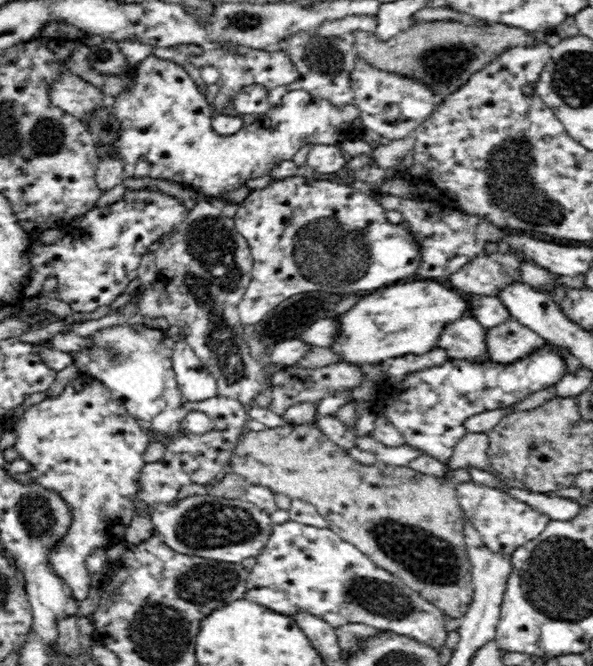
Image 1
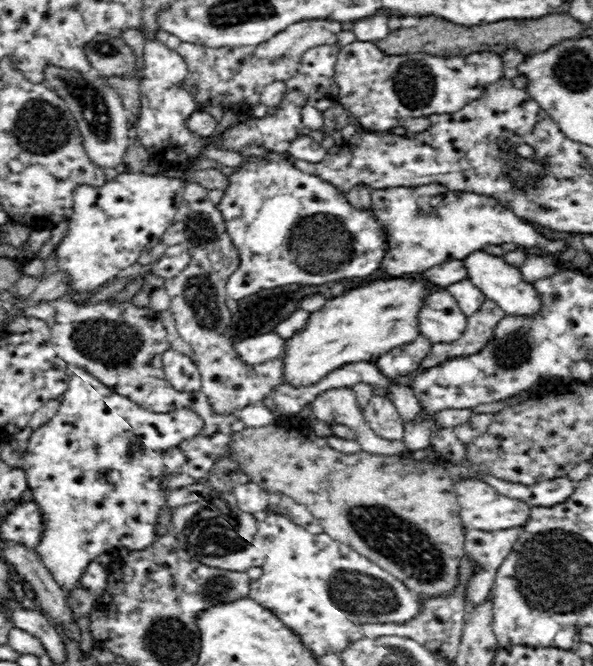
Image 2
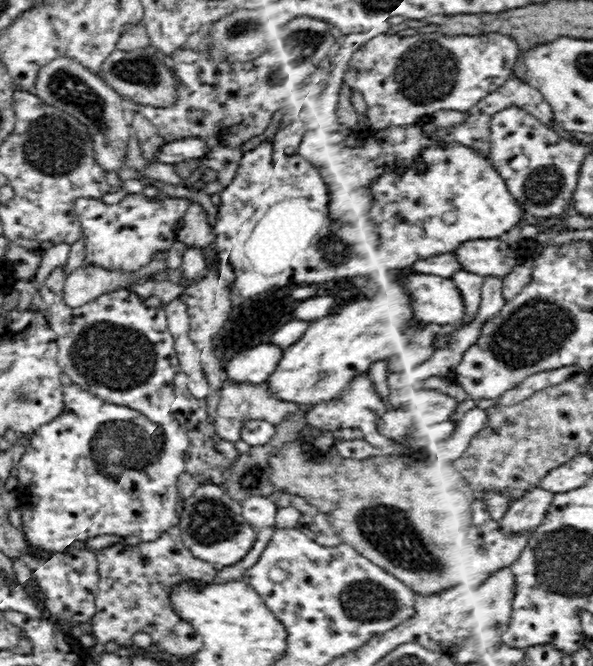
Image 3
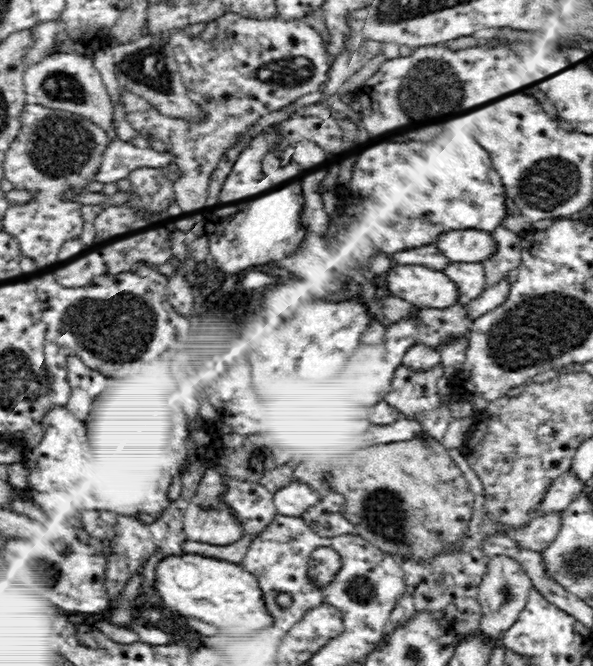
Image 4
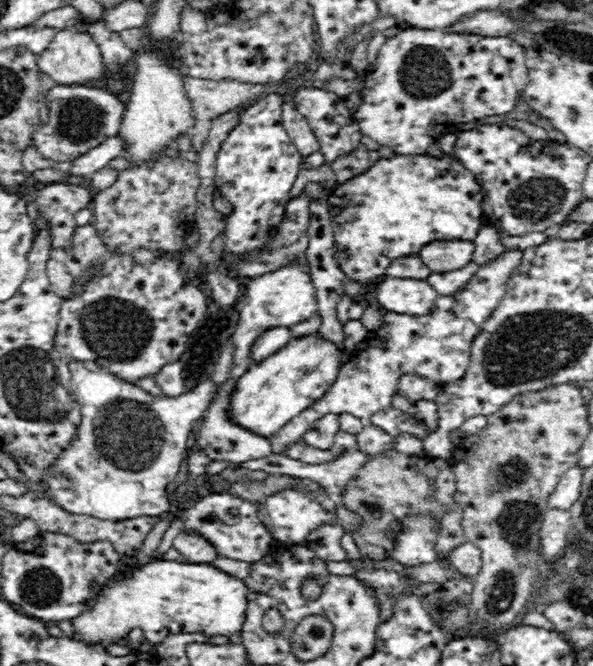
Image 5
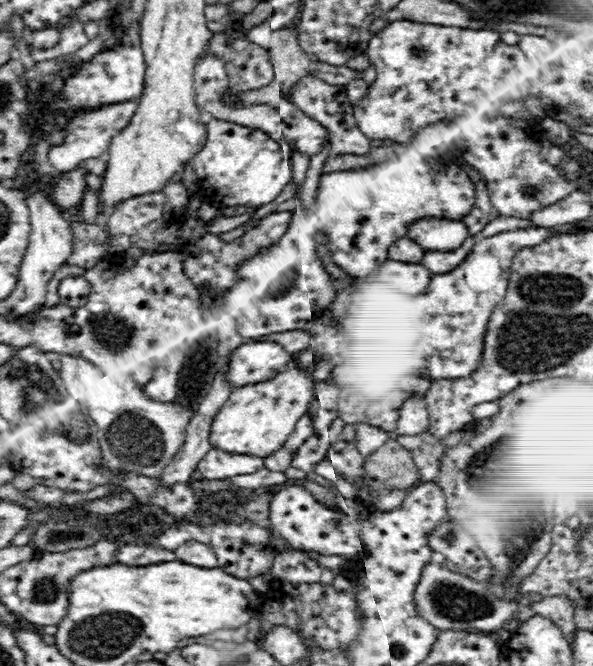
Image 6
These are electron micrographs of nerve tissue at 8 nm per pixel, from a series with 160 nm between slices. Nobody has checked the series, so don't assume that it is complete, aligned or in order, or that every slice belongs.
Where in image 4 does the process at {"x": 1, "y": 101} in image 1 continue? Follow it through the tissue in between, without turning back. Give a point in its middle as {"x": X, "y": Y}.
{"x": 57, "y": 155}

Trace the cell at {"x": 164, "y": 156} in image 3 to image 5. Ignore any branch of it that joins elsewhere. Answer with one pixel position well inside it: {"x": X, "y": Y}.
{"x": 100, "y": 158}

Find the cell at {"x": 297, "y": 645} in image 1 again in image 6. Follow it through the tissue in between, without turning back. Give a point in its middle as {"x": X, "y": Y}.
{"x": 114, "y": 613}

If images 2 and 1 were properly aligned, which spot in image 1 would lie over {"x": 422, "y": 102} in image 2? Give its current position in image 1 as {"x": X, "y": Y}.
{"x": 430, "y": 109}

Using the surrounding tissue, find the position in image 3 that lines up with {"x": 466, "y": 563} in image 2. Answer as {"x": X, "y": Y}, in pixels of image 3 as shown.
{"x": 474, "y": 557}

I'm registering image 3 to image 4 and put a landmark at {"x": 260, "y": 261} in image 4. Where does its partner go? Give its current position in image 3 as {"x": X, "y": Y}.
{"x": 270, "y": 272}

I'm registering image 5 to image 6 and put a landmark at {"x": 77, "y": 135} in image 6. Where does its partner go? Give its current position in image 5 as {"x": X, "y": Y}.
{"x": 80, "y": 125}

